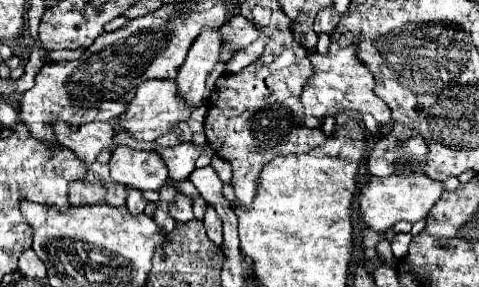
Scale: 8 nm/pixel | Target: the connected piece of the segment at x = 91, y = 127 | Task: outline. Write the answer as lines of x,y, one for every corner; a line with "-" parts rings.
57,121
53,125
53,133
61,147
73,151
81,161
89,165
89,161
95,161
101,149
111,147
111,139
117,131
109,123
85,123
73,131
71,125

